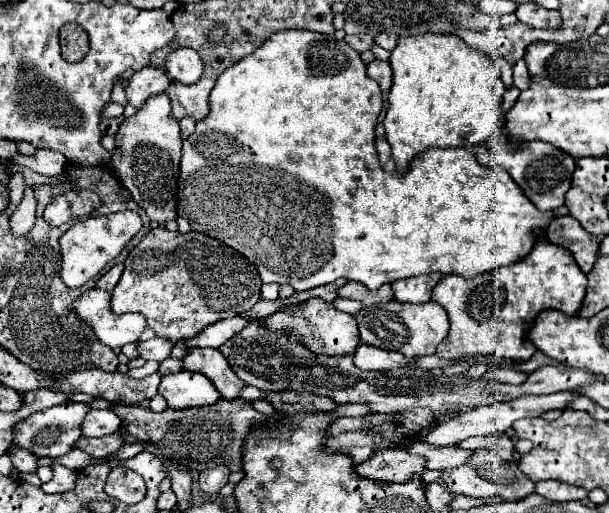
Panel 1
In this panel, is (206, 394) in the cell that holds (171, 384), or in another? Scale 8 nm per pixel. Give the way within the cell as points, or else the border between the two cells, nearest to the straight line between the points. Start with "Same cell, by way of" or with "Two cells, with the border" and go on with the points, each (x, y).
Same cell, by way of (189, 385)

